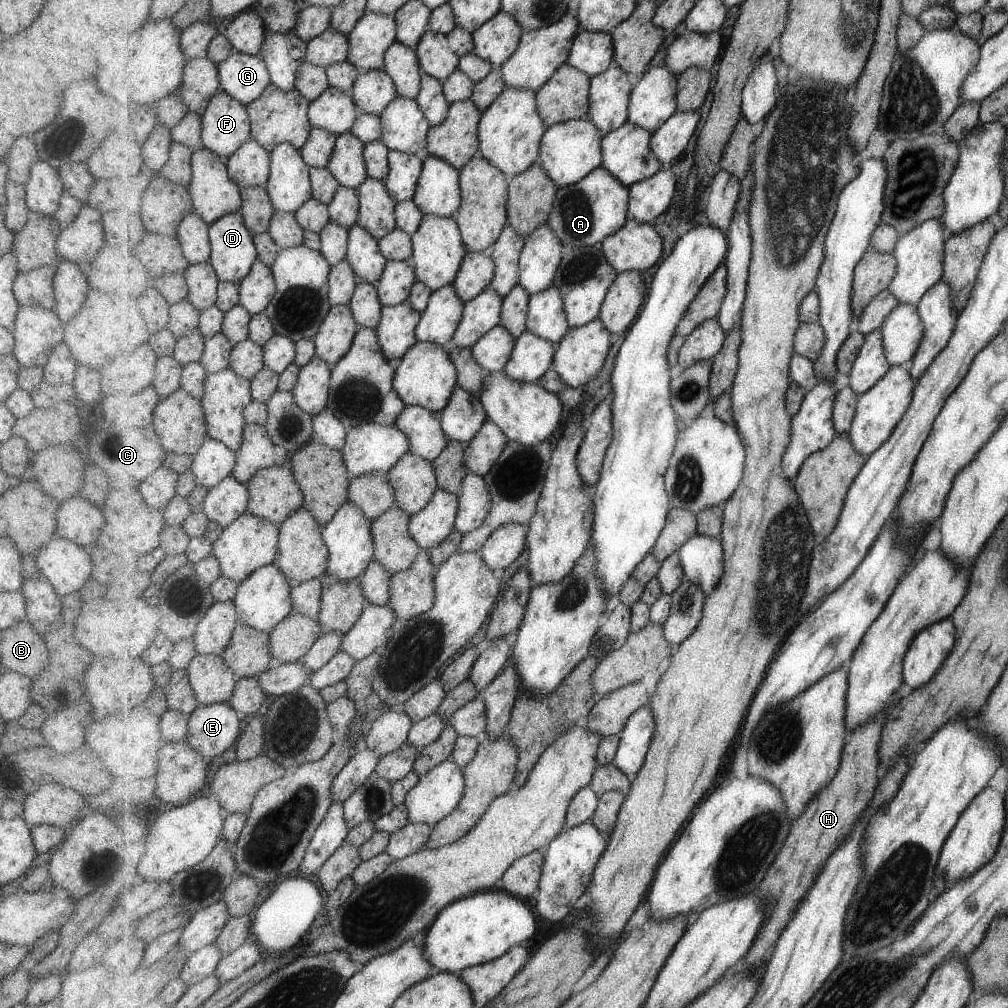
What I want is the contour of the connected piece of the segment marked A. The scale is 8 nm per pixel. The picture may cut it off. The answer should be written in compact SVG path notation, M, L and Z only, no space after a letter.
M601 166L577 184L562 187L554 202L554 210L550 214L549 223L562 238L565 249L601 245L607 237L619 232L627 224L630 216L630 187L609 169Z

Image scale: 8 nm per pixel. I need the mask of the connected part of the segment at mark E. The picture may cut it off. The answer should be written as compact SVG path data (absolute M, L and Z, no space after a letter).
M230 703L199 705L190 719L187 738L207 760L235 748L245 721Z

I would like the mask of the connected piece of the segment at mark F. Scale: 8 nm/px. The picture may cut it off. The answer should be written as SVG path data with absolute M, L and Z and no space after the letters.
M225 90L212 96L202 115L202 139L204 148L225 159L255 139L247 104Z

